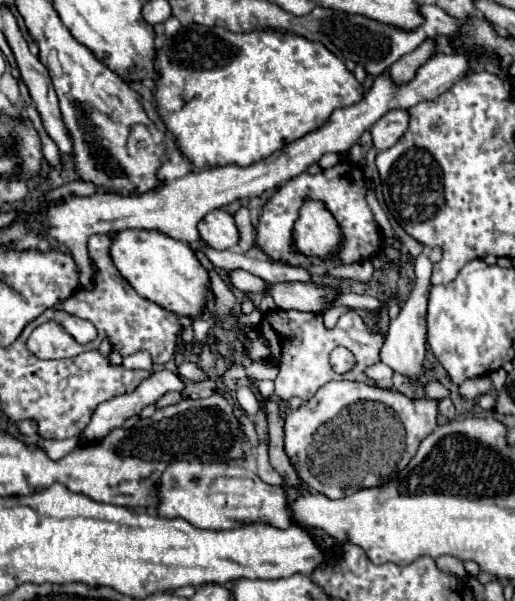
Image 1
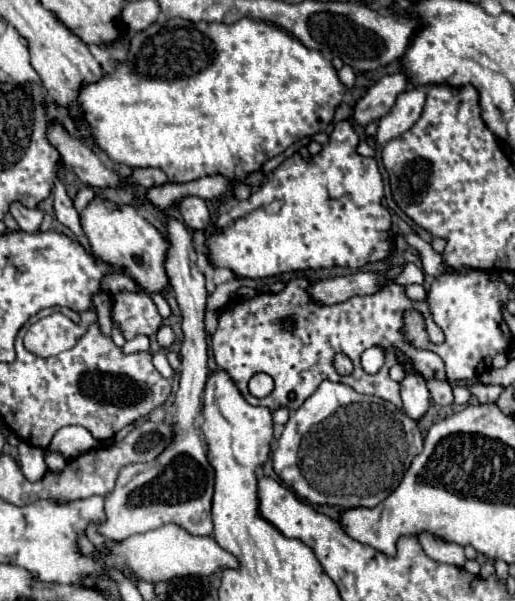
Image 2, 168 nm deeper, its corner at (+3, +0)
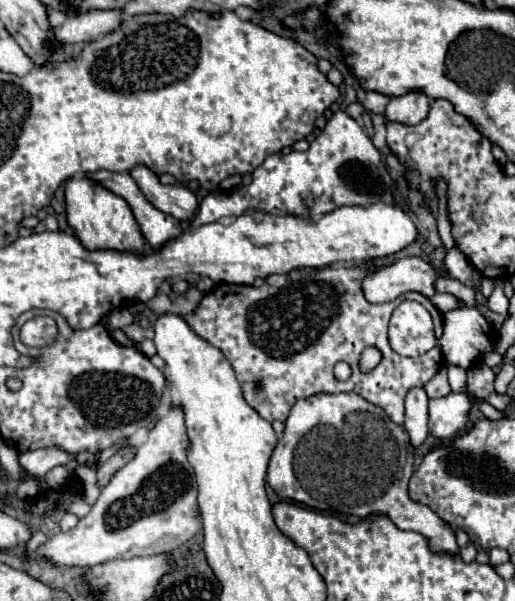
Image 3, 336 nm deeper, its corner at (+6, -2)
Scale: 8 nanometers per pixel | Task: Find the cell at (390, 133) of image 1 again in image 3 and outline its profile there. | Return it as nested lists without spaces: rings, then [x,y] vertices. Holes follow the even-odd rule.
[[[407,92],[403,96],[391,98],[387,104],[385,120],[401,124],[419,124],[429,114],[429,98],[423,92]]]

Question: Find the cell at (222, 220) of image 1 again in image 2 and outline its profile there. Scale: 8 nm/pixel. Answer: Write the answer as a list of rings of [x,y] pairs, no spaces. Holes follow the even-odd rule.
[[[194,196],[184,198],[180,204],[180,214],[182,214],[184,224],[192,230],[198,230],[204,234],[212,234],[216,230],[212,216],[210,216],[210,210],[208,210],[206,202],[200,198],[194,198]]]

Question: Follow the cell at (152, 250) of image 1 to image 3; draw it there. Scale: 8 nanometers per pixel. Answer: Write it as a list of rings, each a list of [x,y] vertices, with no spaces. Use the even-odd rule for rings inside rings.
[[[87,176],[69,178],[65,182],[65,204],[67,224],[89,250],[139,250],[139,246],[147,246],[129,204],[121,196],[103,188],[99,182]]]

